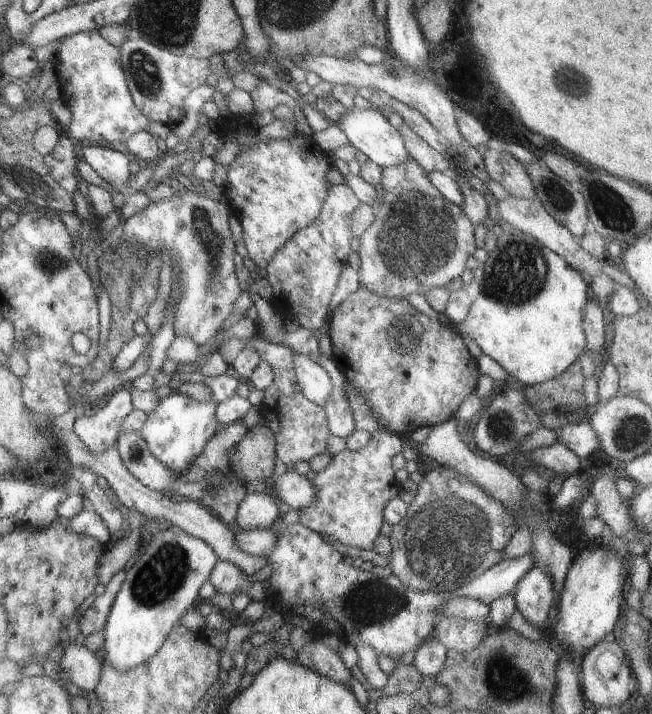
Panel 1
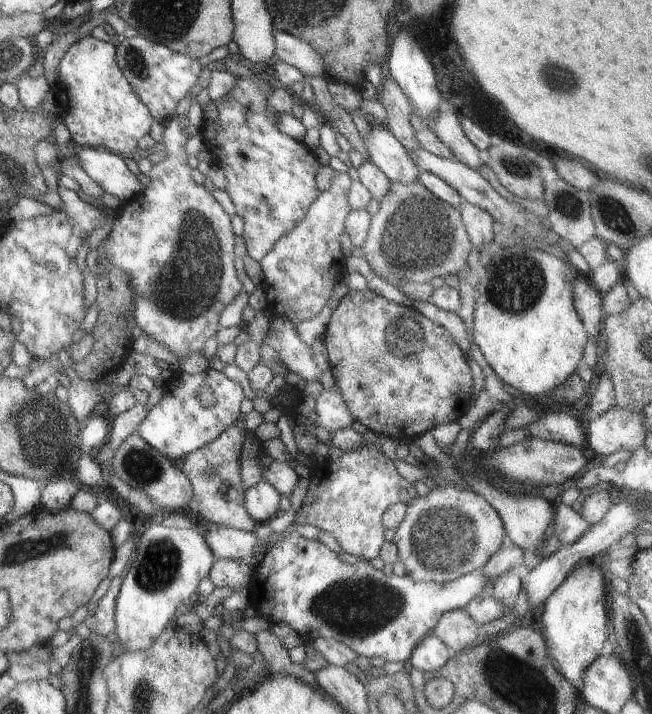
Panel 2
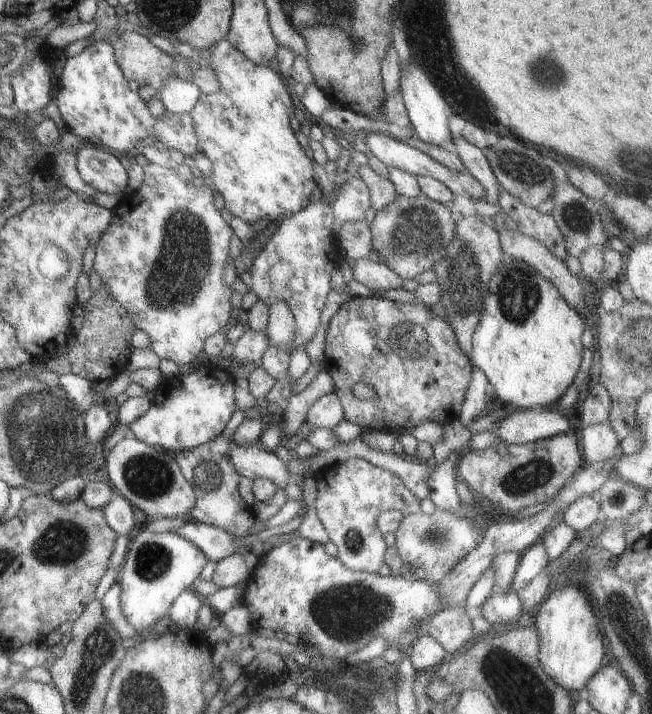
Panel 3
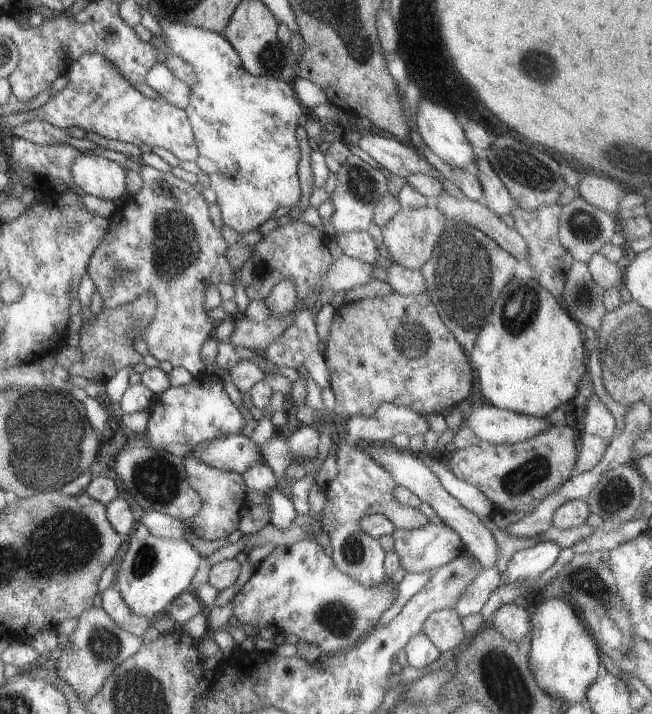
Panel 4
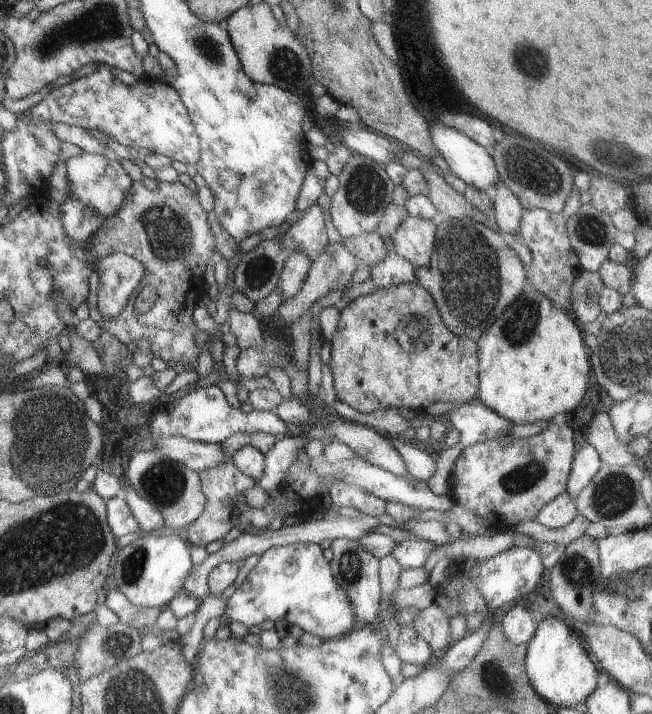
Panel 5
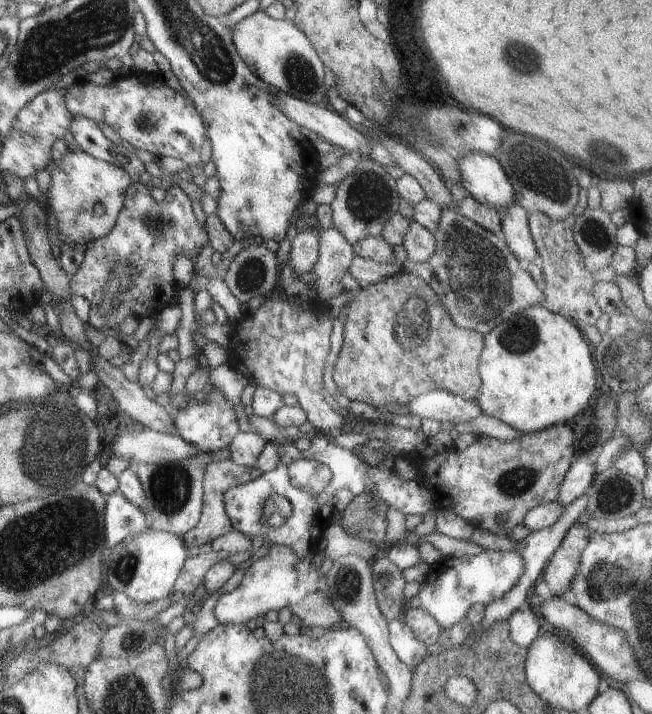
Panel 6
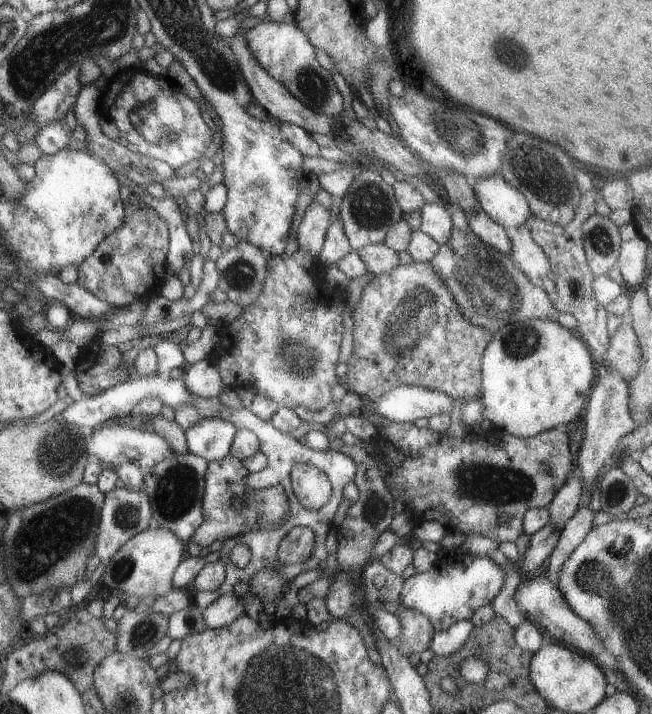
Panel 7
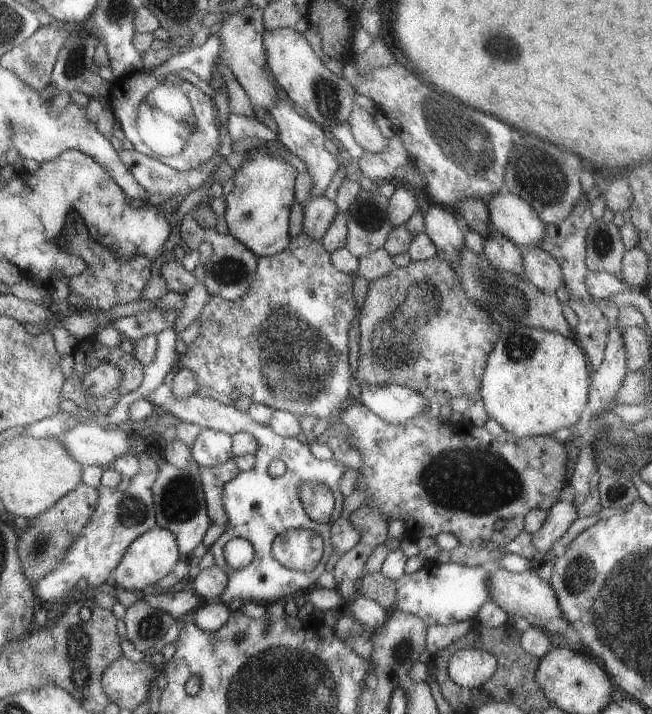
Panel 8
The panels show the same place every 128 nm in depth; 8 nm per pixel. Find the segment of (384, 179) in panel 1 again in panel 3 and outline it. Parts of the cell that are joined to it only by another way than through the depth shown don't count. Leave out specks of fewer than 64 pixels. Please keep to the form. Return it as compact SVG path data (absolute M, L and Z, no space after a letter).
M421 194L413 199L397 195L391 204L375 213L369 225L372 250L392 272L408 281L442 259L444 246L453 238L455 226L448 205L432 202Z

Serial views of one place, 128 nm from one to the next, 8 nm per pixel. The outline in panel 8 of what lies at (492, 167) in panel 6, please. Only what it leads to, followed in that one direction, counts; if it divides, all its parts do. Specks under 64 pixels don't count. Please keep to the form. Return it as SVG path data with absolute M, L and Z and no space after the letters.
M501 191L487 203L490 232L504 237L519 248L521 253L528 247L537 247L544 236L543 222L523 200Z

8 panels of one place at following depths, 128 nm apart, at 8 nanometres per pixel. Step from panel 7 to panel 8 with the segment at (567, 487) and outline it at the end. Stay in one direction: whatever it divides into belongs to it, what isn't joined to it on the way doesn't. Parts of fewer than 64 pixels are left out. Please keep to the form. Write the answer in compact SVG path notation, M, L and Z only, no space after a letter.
M567 492L547 511L547 517L541 527L530 536L532 548L536 552L548 551L553 543L560 539L570 524L576 520L576 511Z

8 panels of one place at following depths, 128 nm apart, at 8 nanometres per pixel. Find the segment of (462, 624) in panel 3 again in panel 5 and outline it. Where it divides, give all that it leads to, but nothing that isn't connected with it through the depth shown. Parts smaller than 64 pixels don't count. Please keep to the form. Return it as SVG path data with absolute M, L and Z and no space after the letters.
M429 604L425 609L419 610L412 619L411 625L415 633L431 650L431 653L442 654L447 650L448 619L435 604Z

